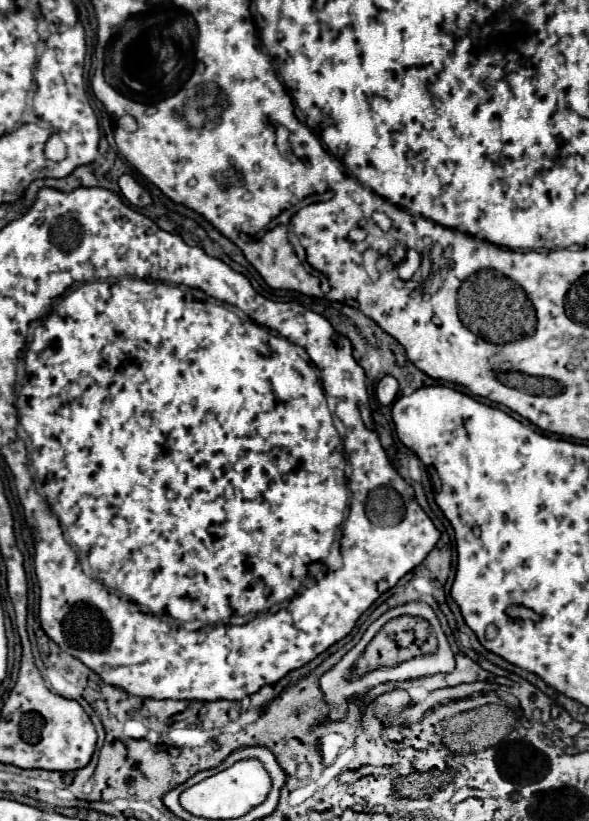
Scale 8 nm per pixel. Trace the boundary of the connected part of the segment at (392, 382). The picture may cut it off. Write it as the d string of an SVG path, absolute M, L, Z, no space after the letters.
M385 376L379 384L377 384L377 398L381 404L389 406L393 404L393 400L397 398L397 392L399 392L399 384L393 376Z

